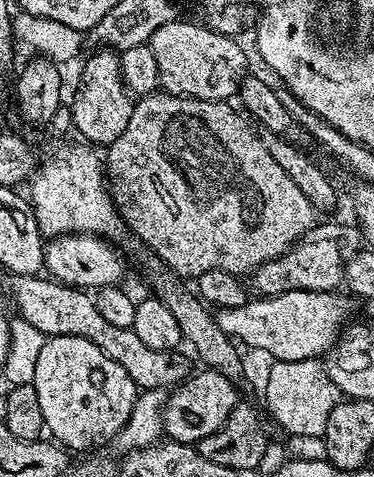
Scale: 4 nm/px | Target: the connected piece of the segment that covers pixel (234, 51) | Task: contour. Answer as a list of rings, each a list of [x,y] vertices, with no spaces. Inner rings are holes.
[[[176,20],[162,24],[153,32],[149,45],[157,62],[158,85],[179,98],[196,98],[206,102],[227,102],[234,99],[248,73],[247,54],[236,39],[219,34],[206,24]]]

